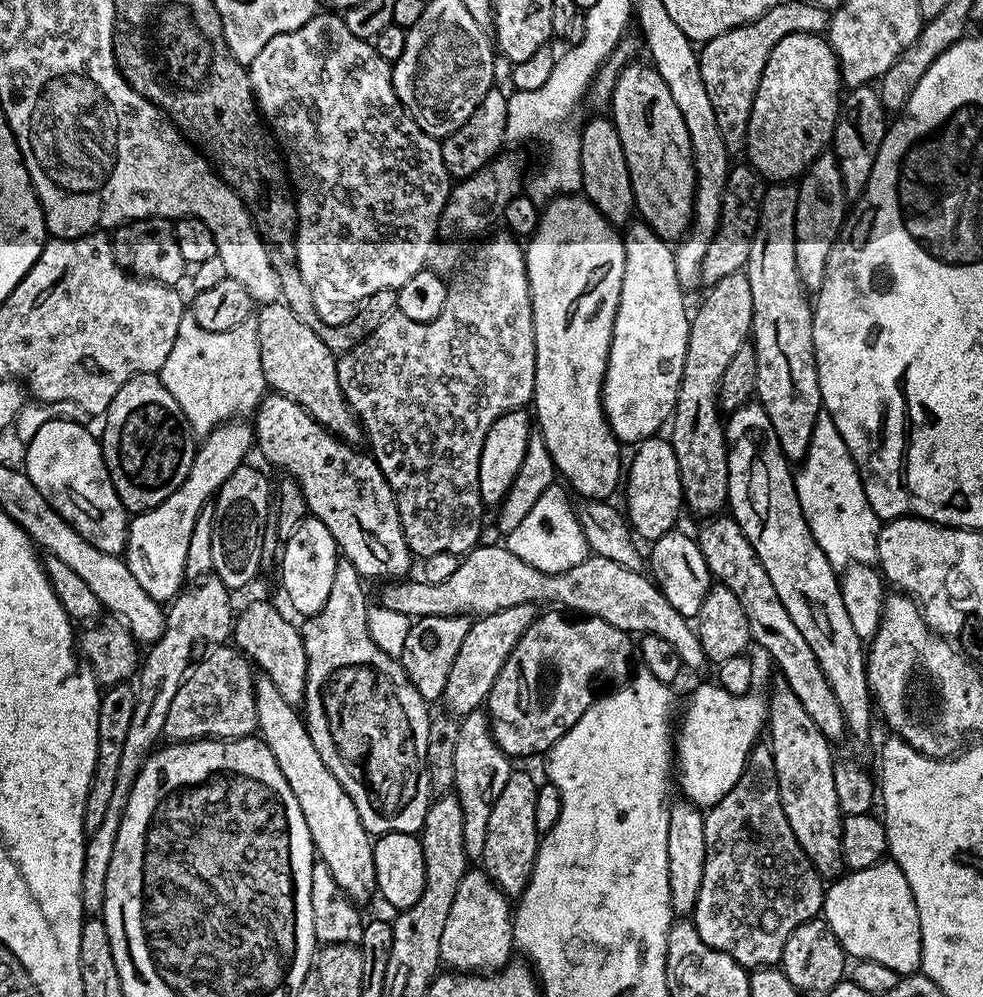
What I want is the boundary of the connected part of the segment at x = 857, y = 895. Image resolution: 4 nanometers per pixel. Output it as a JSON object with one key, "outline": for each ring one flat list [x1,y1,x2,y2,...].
{"outline":[[890,858,866,870,849,871,833,879,824,894,822,919,834,930,849,957,882,962,882,966,890,966,890,970,901,974,912,974,920,968,922,938,918,906,906,874]]}

